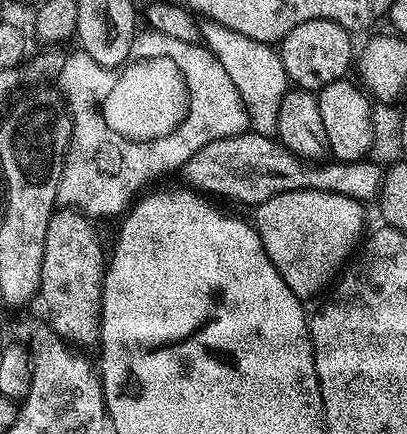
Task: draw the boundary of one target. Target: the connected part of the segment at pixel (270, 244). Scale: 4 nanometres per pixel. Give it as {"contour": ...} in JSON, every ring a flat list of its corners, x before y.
{"contour":[[293,190,256,206,253,224,264,251,287,287,301,300,309,301,326,286,327,289,329,281,338,276,341,265,348,262,351,251,360,244,365,223,362,207,358,199,321,190]]}

